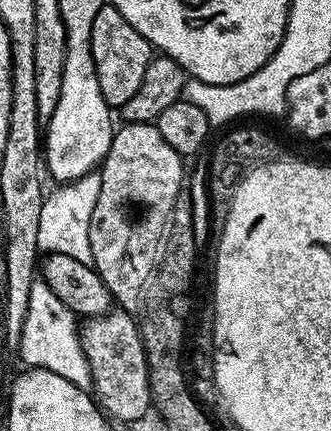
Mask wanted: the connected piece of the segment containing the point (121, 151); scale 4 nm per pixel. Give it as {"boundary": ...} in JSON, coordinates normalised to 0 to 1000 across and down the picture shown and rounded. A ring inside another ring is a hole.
{"boundary":[[[369,285],[347,302],[332,350],[308,371],[302,457],[290,457],[290,485],[278,485],[266,559],[278,568],[284,626],[332,673],[341,701],[372,722],[405,726],[420,719],[444,657],[468,636],[526,478],[553,450],[550,378],[553,362],[538,360],[495,318],[483,318],[483,299],[462,285]]]}

